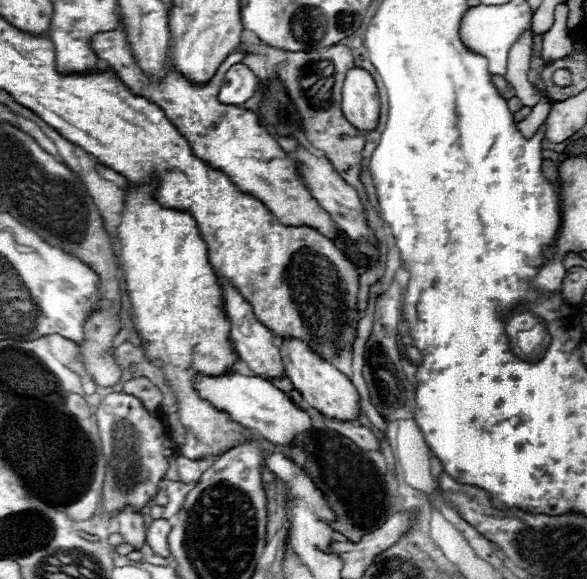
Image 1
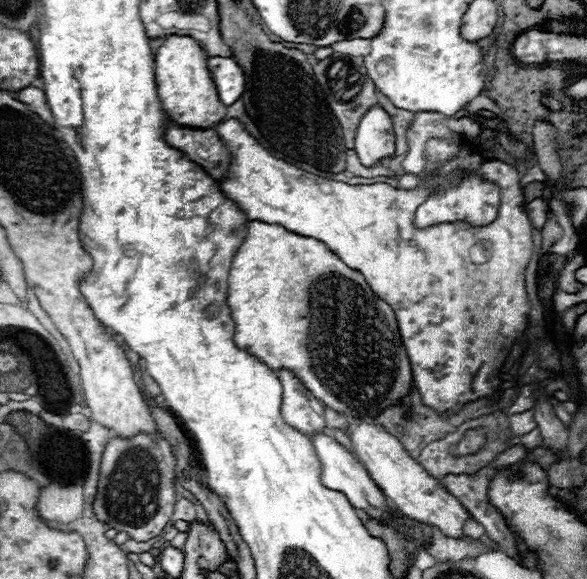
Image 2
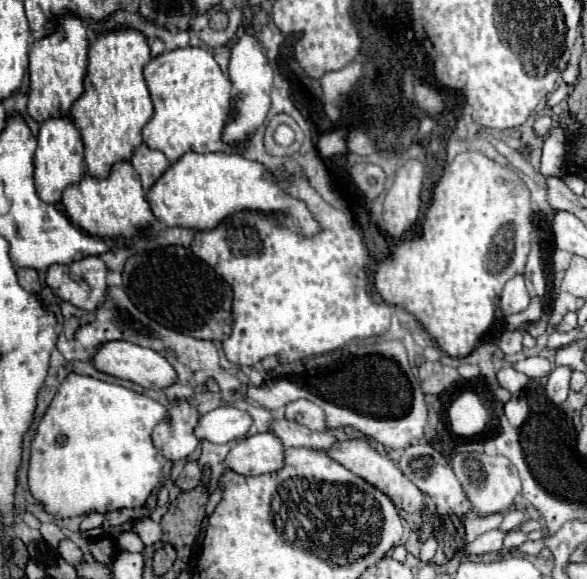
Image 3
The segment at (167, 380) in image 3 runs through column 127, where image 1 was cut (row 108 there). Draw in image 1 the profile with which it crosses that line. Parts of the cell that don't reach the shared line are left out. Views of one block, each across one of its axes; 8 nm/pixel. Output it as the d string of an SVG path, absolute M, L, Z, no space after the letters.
M358 66L346 72L342 86L342 114L362 132L370 132L378 124L380 96L376 82L366 70Z

